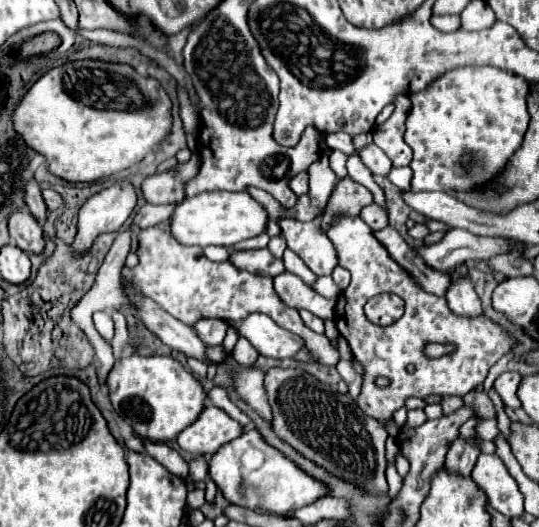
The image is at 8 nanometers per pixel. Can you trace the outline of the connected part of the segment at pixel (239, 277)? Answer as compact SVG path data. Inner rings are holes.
M162 222L154 228L148 228L148 230L142 230L140 236L138 236L138 266L134 268L124 268L124 278L128 278L144 296L154 300L157 304L160 304L170 316L178 318L180 322L184 324L194 324L196 320L200 318L220 318L220 320L242 320L242 316L248 316L252 312L262 312L266 316L270 316L280 328L296 334L298 338L304 340L304 344L310 348L310 352L318 352L318 360L322 360L322 364L326 366L336 366L338 364L338 350L334 346L330 346L328 338L324 334L316 334L312 332L310 328L304 326L298 310L286 306L274 292L274 284L272 284L272 278L270 276L258 276L258 274L250 274L250 272L242 272L238 268L234 268L232 264L228 262L210 262L204 254L202 254L202 248L198 246L182 246L178 244L172 236L170 236L170 228L168 228L168 222Z

